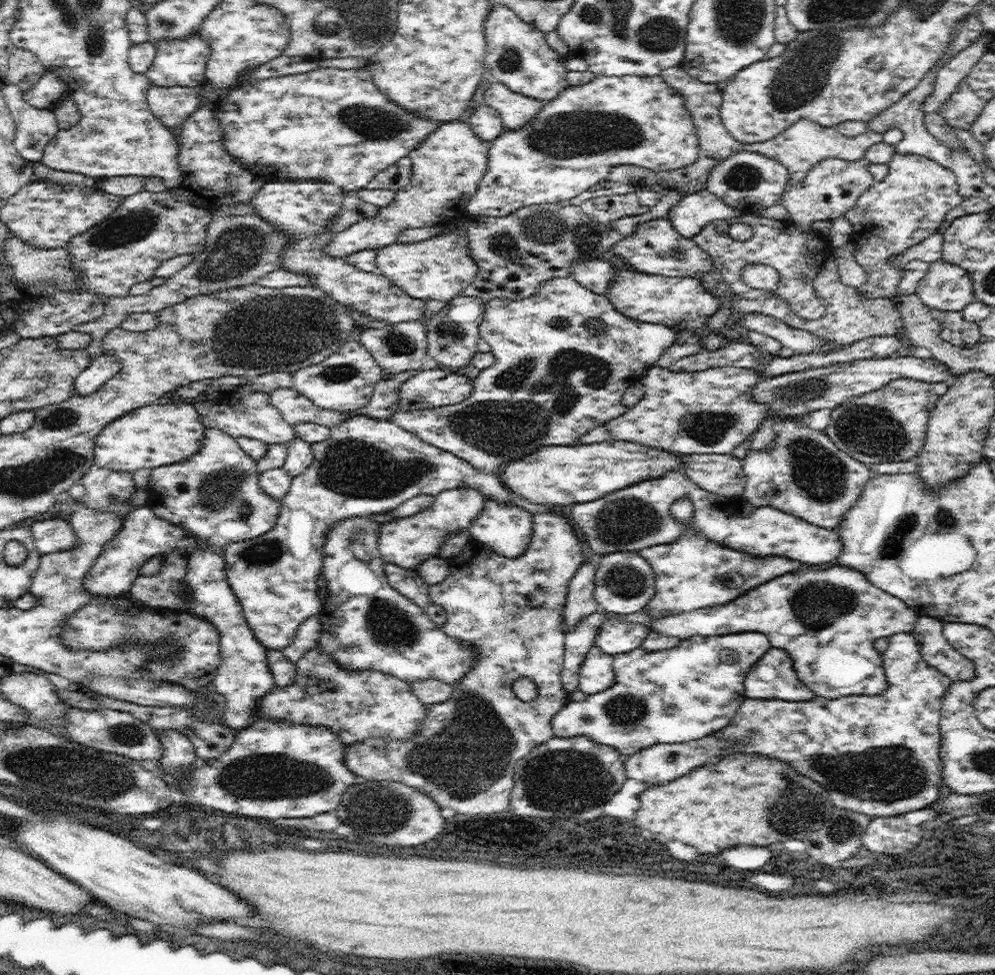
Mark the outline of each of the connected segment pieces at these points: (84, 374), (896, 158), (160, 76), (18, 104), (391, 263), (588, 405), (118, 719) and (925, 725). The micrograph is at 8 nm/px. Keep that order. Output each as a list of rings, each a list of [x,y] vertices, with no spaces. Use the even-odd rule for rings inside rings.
[[[102,354],[90,361],[74,381],[74,395],[84,396],[96,392],[107,380],[110,380],[120,368],[122,363],[115,356]]]
[[[896,152],[888,162],[888,166],[887,175],[882,180],[874,182],[866,192],[861,194],[857,203],[844,214],[853,226],[852,241],[857,246],[855,260],[864,268],[868,276],[866,283],[857,289],[869,300],[895,299],[897,286],[904,274],[902,267],[895,262],[895,258],[903,255],[906,248],[920,244],[925,238],[937,232],[946,215],[964,200],[959,193],[957,176],[954,172],[927,156]]]
[[[200,34],[185,38],[162,40],[157,45],[153,64],[145,74],[152,83],[161,87],[202,88],[210,45],[206,45]]]
[[[6,83],[1,93],[15,122],[15,147],[18,154],[32,163],[40,161],[44,147],[60,131],[55,114],[28,104],[24,100],[21,85]]]
[[[462,216],[446,222],[446,225],[449,223],[451,229],[445,233],[418,242],[392,243],[382,247],[377,251],[377,272],[416,299],[450,302],[476,279],[478,273],[478,265],[469,247],[467,227],[455,229],[457,224],[461,224],[458,219],[462,219]]]
[[[571,277],[554,278],[545,280],[532,296],[522,300],[510,300],[508,298],[493,298],[486,305],[484,318],[479,324],[479,335],[491,346],[491,352],[496,359],[495,364],[488,368],[479,371],[479,375],[473,380],[473,389],[470,397],[466,398],[458,404],[447,406],[439,406],[438,408],[427,408],[426,410],[409,410],[402,412],[398,410],[390,418],[392,422],[399,427],[404,428],[408,432],[415,434],[419,439],[425,440],[428,444],[433,444],[435,447],[441,448],[443,451],[451,452],[456,456],[466,460],[475,469],[482,472],[496,473],[497,470],[506,463],[521,459],[536,452],[538,448],[550,445],[570,446],[577,444],[577,440],[586,432],[590,432],[593,428],[606,424],[609,420],[622,416],[629,408],[621,403],[622,397],[626,389],[636,382],[640,382],[644,373],[651,367],[657,364],[658,359],[669,346],[674,344],[677,337],[677,332],[669,326],[663,324],[642,323],[634,320],[621,312],[610,302],[610,299],[604,294],[598,294],[584,288],[577,280]],[[602,321],[605,328],[599,332],[593,332],[589,328],[590,322]]]
[[[69,705],[65,717],[67,718],[65,727],[69,738],[88,748],[122,754],[138,762],[144,760],[160,761],[163,757],[163,746],[158,738],[158,732],[148,723],[142,722],[129,712],[103,707],[84,710]]]
[[[910,632],[889,636],[888,648],[882,654],[887,689],[876,696],[850,695],[835,699],[816,696],[813,700],[800,702],[746,697],[731,723],[712,734],[731,744],[731,748],[718,759],[731,754],[748,754],[786,761],[802,776],[826,788],[834,807],[869,817],[898,816],[931,806],[941,798],[940,788],[945,785],[939,755],[939,720],[942,701],[951,680],[923,659],[920,644]]]

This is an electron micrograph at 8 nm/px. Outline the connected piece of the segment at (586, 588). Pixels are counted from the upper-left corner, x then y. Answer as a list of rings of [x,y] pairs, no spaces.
[[[598,560],[584,561],[569,582],[563,609],[563,620],[567,631],[574,628],[586,616],[600,610],[598,601],[594,598],[595,574],[598,565]]]

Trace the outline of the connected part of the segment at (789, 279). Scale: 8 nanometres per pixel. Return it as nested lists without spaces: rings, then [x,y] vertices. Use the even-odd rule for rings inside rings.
[[[743,213],[739,221],[748,223],[753,235],[745,241],[737,241],[728,234],[729,220],[709,222],[691,239],[713,260],[716,270],[720,270],[722,280],[730,284],[731,294],[740,299],[764,300],[772,295],[784,299],[791,308],[804,320],[821,318],[826,310],[823,299],[815,292],[813,282],[823,270],[825,260],[832,256],[835,247],[828,234],[820,234],[815,228],[811,232],[802,232],[791,220],[775,220],[760,217],[758,214]],[[747,264],[767,264],[779,272],[777,289],[762,290],[752,288],[742,280],[742,270]]]

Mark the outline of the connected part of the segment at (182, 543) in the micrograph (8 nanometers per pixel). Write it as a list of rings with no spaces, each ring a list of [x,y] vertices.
[[[148,505],[132,510],[125,516],[118,534],[106,544],[94,566],[86,573],[83,580],[85,589],[91,595],[103,597],[128,594],[132,583],[140,576],[141,568],[149,559],[164,558],[171,550],[177,550],[187,559],[189,552],[208,550],[200,547],[198,540],[186,535],[187,532],[182,527],[156,516]]]

